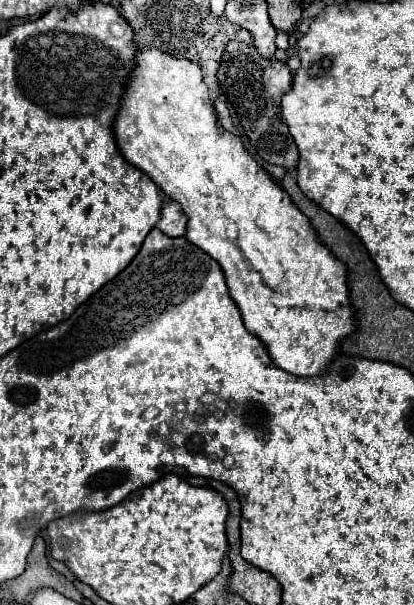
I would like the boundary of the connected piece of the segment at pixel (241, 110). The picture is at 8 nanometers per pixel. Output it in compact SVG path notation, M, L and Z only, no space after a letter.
M230 42L226 46L220 70L218 70L218 84L222 92L226 92L228 102L234 106L236 114L240 116L240 124L246 130L256 152L270 164L296 168L298 164L298 148L294 144L292 134L288 132L286 122L280 116L280 100L284 94L290 92L292 76L286 64L276 58L260 58L252 44Z

